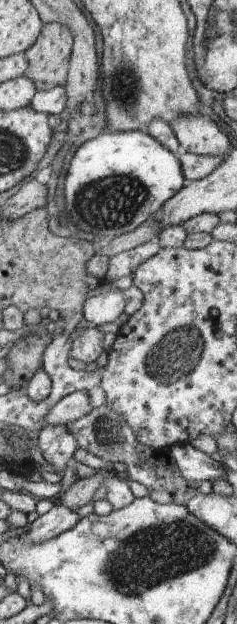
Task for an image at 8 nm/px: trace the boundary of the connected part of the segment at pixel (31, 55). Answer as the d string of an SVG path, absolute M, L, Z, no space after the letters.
M58 22L43 24L38 39L25 51L25 76L33 81L37 91L65 85L73 41L68 26Z

